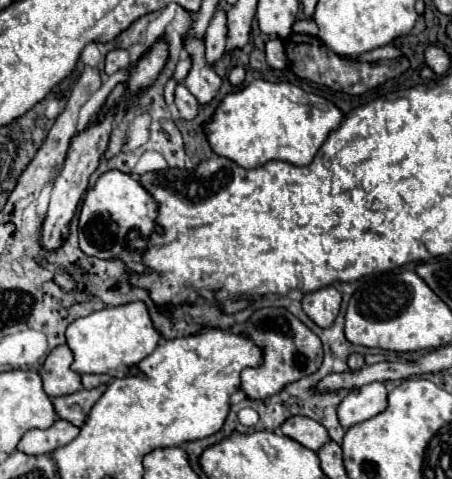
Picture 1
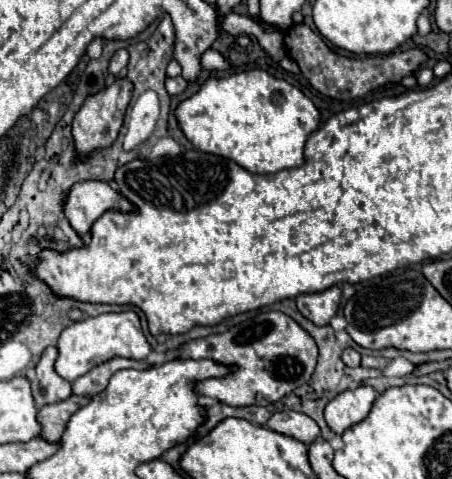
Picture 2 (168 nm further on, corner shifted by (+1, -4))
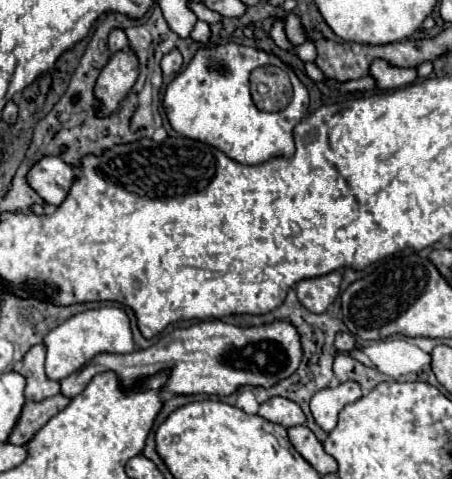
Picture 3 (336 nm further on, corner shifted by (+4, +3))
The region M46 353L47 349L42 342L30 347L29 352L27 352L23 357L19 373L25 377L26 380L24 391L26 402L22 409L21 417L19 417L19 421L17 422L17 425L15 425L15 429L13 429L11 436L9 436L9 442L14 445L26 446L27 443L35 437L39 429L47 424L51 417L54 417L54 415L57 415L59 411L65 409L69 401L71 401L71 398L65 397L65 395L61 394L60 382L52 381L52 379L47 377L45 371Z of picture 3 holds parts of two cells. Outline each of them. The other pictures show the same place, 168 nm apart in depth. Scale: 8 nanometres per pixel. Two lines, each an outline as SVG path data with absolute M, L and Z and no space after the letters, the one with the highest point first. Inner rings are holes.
M42 342L30 347L23 357L19 373L26 380L24 395L28 401L43 401L61 392L60 382L52 381L46 375L46 353Z
M61 392L43 401L26 400L21 417L9 436L9 442L26 446L51 417L67 407L69 401L71 398L65 397Z

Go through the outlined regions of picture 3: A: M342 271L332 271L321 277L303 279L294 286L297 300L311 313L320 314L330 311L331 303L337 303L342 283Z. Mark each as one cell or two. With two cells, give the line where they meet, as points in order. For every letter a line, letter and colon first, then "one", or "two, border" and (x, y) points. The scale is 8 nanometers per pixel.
A: one

